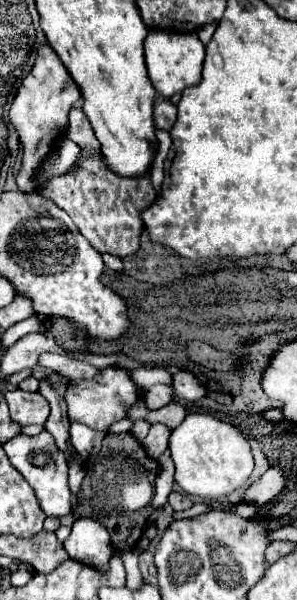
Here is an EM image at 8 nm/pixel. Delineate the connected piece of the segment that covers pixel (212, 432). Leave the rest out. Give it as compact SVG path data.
M189 414L171 434L169 438L169 448L171 448L171 458L175 462L175 482L179 484L179 488L189 494L189 496L197 496L197 498L207 498L207 500L219 500L225 498L227 494L235 492L237 488L241 488L251 472L253 472L253 454L249 448L247 438L229 422L221 422L217 418L213 418L211 414Z

